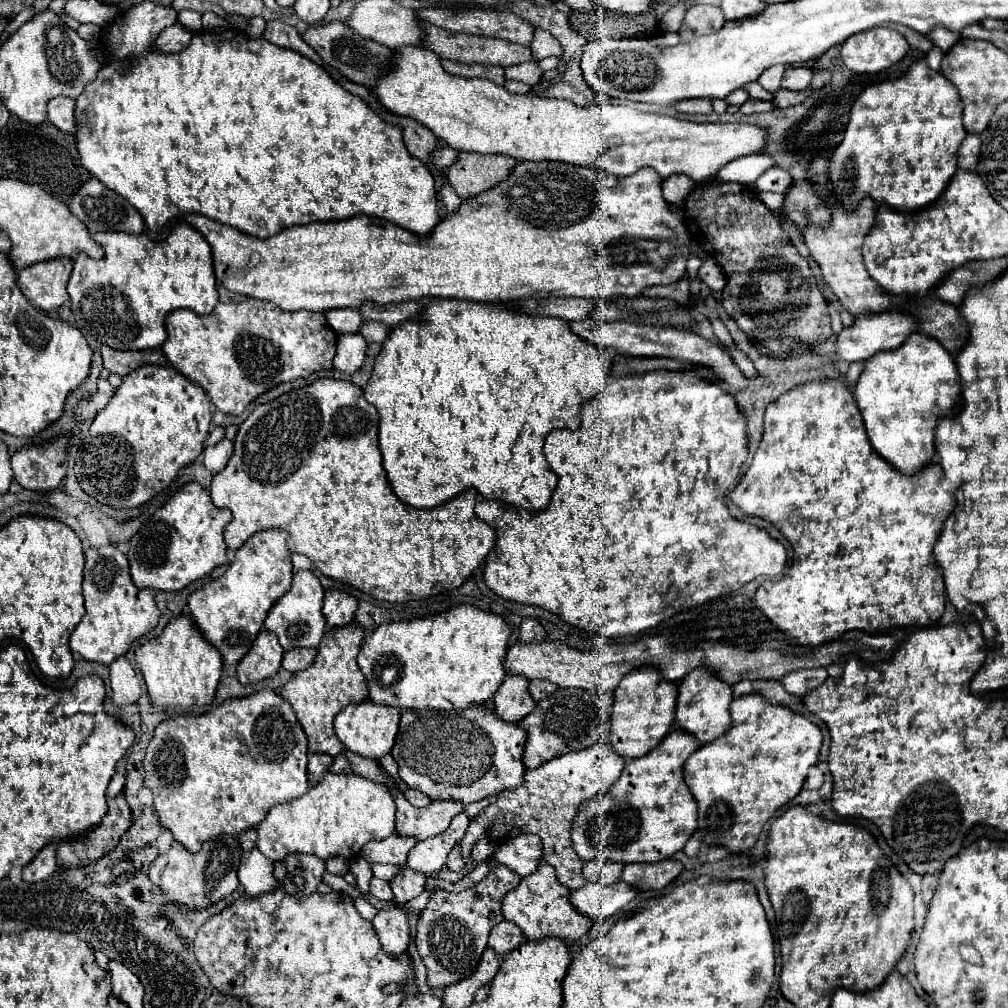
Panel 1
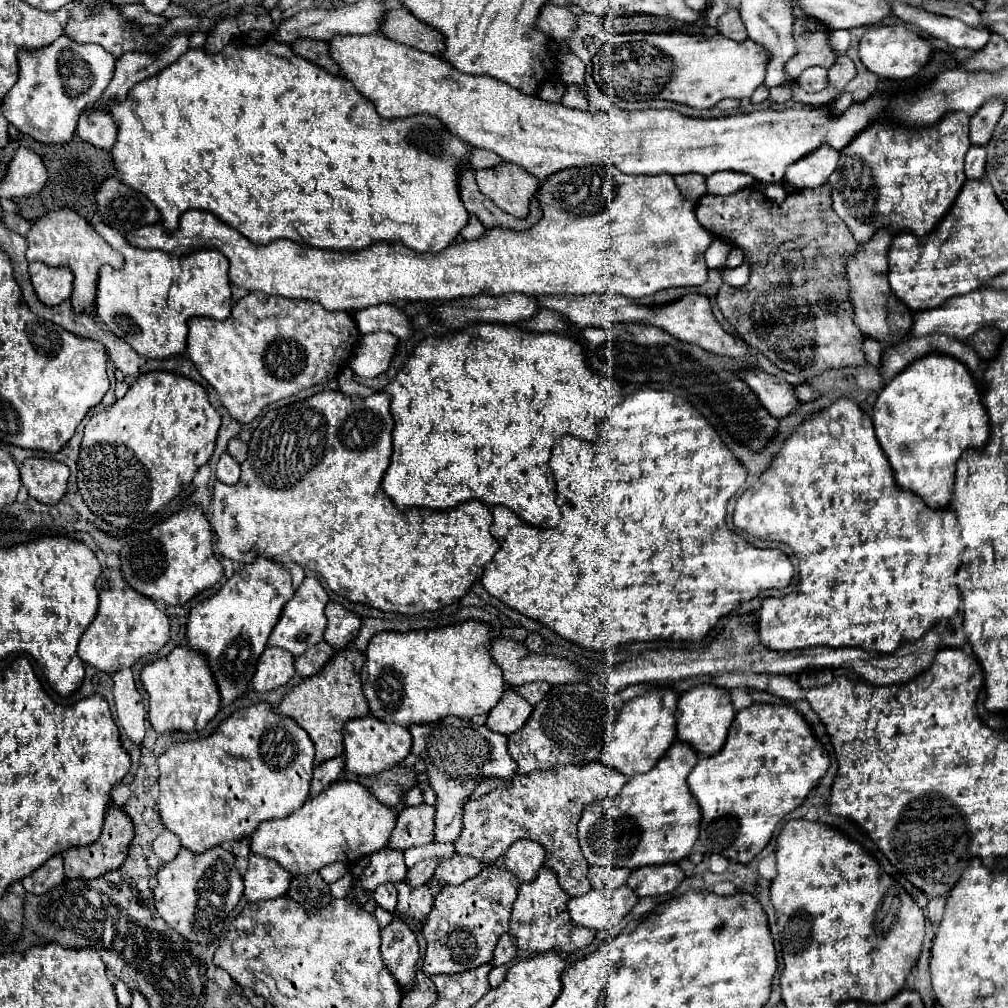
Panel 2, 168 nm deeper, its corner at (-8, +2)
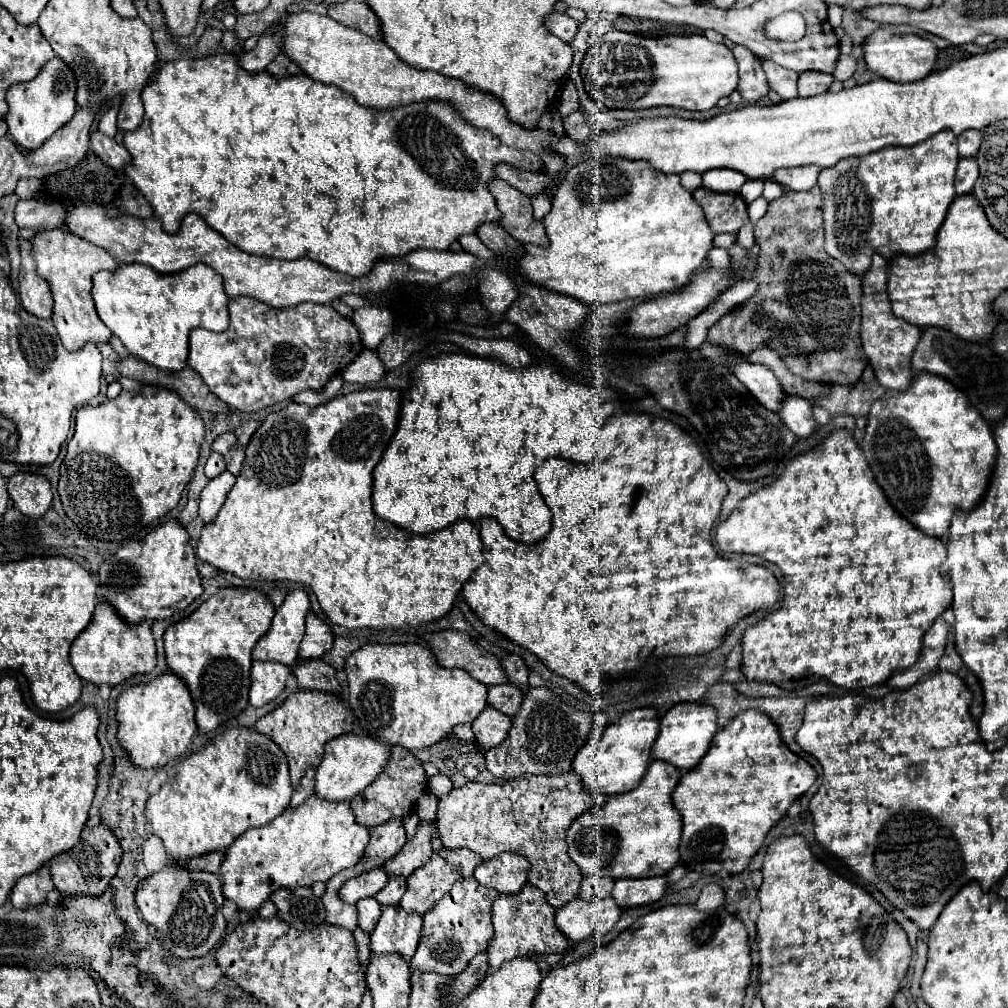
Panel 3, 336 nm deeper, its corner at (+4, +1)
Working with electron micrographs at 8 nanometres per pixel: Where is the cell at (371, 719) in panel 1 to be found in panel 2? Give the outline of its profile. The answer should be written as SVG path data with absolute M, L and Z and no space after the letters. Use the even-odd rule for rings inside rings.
M367 714L363 718L353 718L343 728L343 744L345 744L345 770L361 776L373 776L377 772L393 768L401 762L411 748L411 734L401 724L387 724Z

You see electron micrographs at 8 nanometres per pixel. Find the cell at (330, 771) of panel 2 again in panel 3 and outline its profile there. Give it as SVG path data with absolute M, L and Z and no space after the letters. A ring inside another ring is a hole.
M309 769L309 773L305 773L301 783L295 787L295 793L291 797L289 807L299 807L307 797L313 795L313 781L315 781L315 769Z

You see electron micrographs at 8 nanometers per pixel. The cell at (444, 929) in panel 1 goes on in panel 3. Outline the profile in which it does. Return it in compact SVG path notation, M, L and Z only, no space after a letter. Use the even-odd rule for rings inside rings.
M473 879L457 881L453 889L423 917L423 931L419 947L409 963L411 971L433 971L439 975L457 975L469 965L469 961L485 949L489 937L493 935L491 925L491 905L495 901L495 891L483 887Z

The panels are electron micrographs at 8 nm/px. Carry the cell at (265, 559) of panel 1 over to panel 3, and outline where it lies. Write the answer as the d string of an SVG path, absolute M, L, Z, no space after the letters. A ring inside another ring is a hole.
M219 589L193 615L165 631L167 667L189 687L199 733L215 731L247 707L251 649L269 629L273 613L275 607L257 589Z

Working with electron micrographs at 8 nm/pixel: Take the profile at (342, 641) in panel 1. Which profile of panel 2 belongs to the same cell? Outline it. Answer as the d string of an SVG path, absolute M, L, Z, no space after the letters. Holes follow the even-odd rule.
M345 648L343 652L335 652L329 664L323 666L321 672L315 676L305 678L297 684L289 694L285 694L283 702L279 704L277 712L287 714L305 728L309 738L315 744L315 766L329 758L343 756L343 726L351 718L361 718L369 714L369 702L363 694L361 684L361 668L365 664L365 654L359 650Z

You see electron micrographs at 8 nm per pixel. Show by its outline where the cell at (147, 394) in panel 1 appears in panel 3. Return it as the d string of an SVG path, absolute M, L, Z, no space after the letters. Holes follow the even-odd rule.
M147 387L137 395L123 391L117 399L107 403L81 407L75 415L75 435L69 441L59 477L59 497L67 517L85 535L101 541L123 541L133 537L177 507L185 485L193 477L203 439L205 425L201 417L179 395L167 389Z

